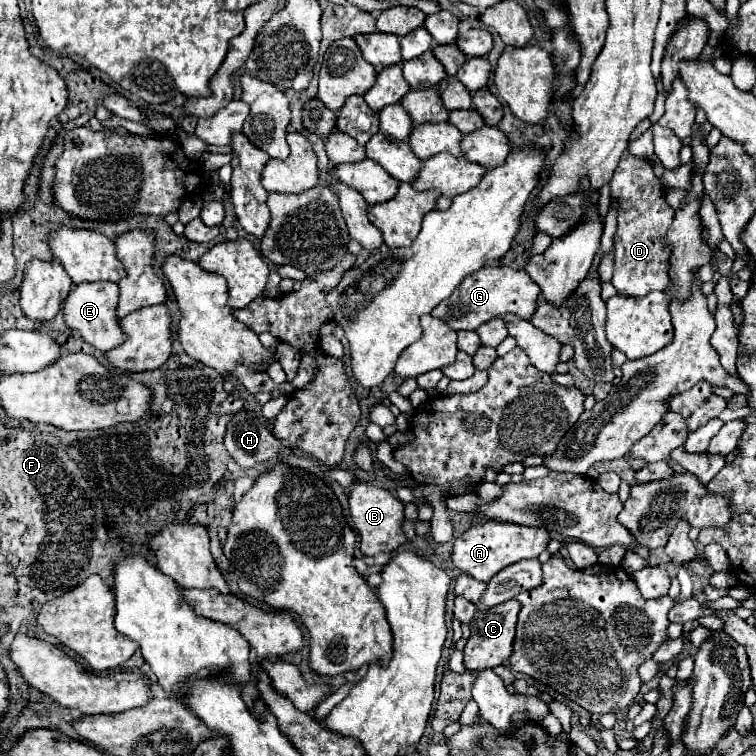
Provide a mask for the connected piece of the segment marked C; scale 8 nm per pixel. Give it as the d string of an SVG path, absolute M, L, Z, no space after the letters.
M516 599L506 601L502 605L496 605L492 609L484 609L484 605L478 607L474 619L470 621L470 639L464 647L464 665L466 669L492 669L496 665L504 665L508 657L512 655L512 641L516 635L516 621L520 613L520 603Z

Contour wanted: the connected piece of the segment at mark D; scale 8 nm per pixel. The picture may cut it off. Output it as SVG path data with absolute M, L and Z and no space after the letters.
M624 151L610 179L610 207L618 207L618 229L614 233L614 277L612 283L622 295L642 297L650 291L664 291L670 283L668 257L670 251L662 239L672 223L674 209L666 203L660 179L654 175L652 163Z

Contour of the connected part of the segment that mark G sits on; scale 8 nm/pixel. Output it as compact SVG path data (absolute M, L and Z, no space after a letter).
M490 265L468 275L448 299L444 299L440 305L434 307L432 317L442 319L454 331L460 329L474 331L478 325L490 321L492 317L502 317L506 313L514 313L522 319L530 319L536 309L538 295L540 295L540 287L528 277L526 271L516 271L504 265Z

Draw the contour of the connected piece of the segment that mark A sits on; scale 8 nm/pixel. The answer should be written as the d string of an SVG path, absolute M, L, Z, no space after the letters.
M486 521L480 525L472 525L468 531L464 531L456 541L454 541L454 551L452 551L452 563L458 567L462 573L488 583L498 571L504 567L522 561L522 559L532 559L538 557L550 541L550 535L546 529L534 529L534 527L524 527L524 525L514 525L514 523L496 523L496 521Z

